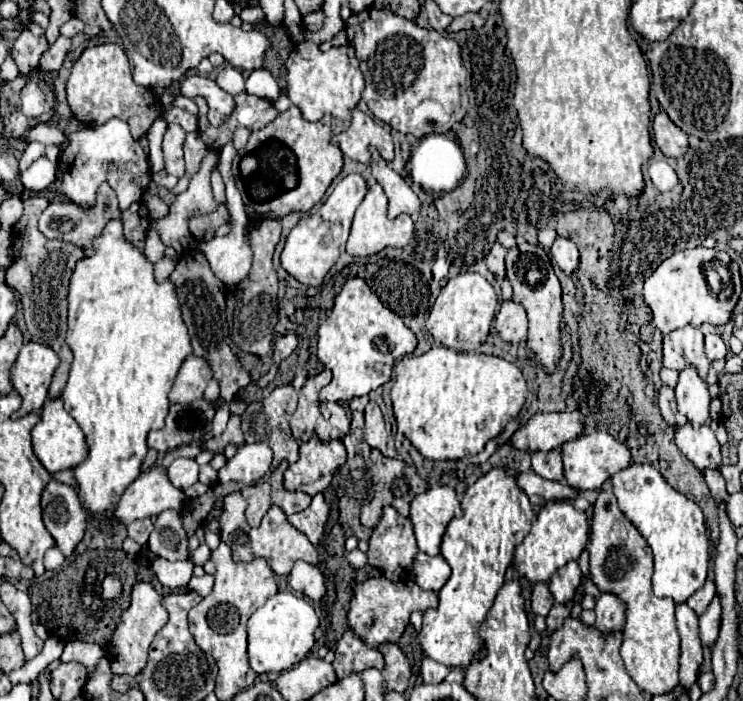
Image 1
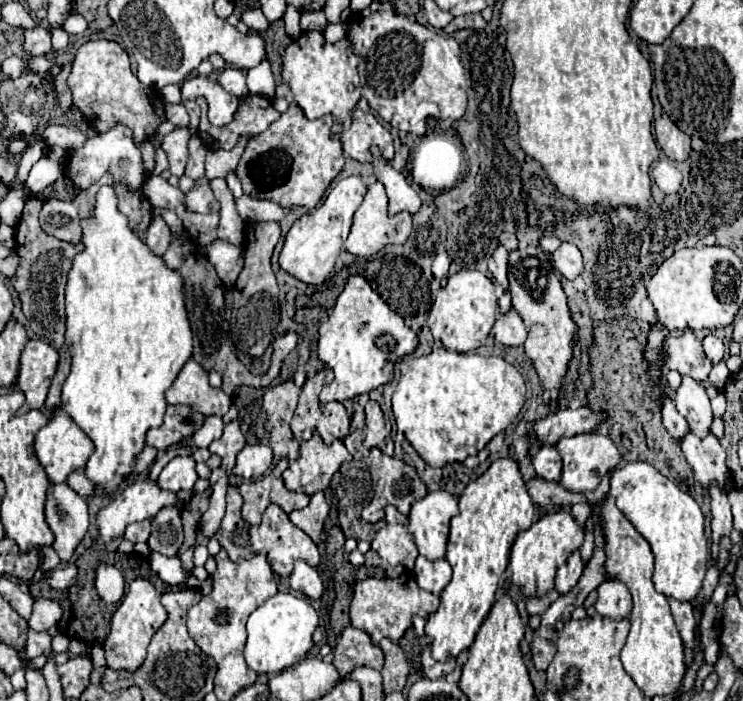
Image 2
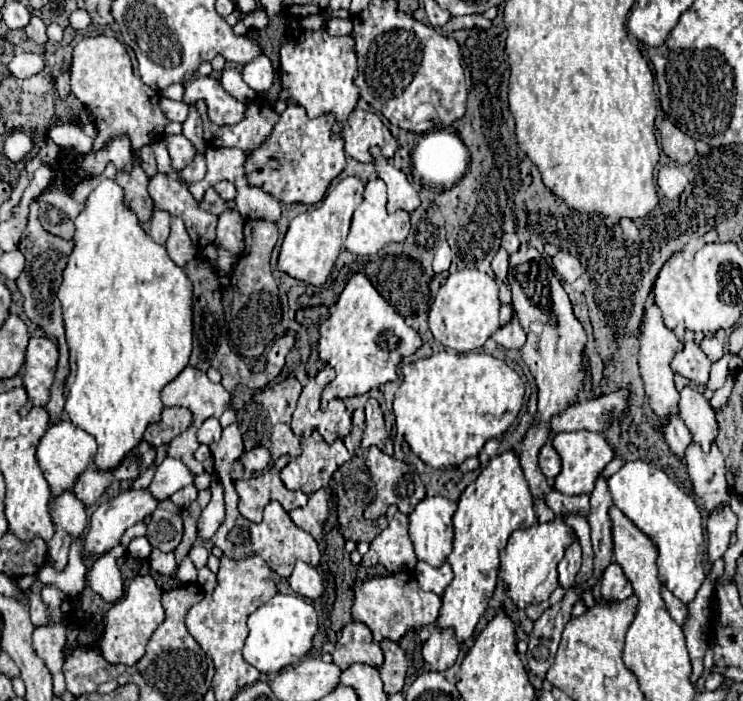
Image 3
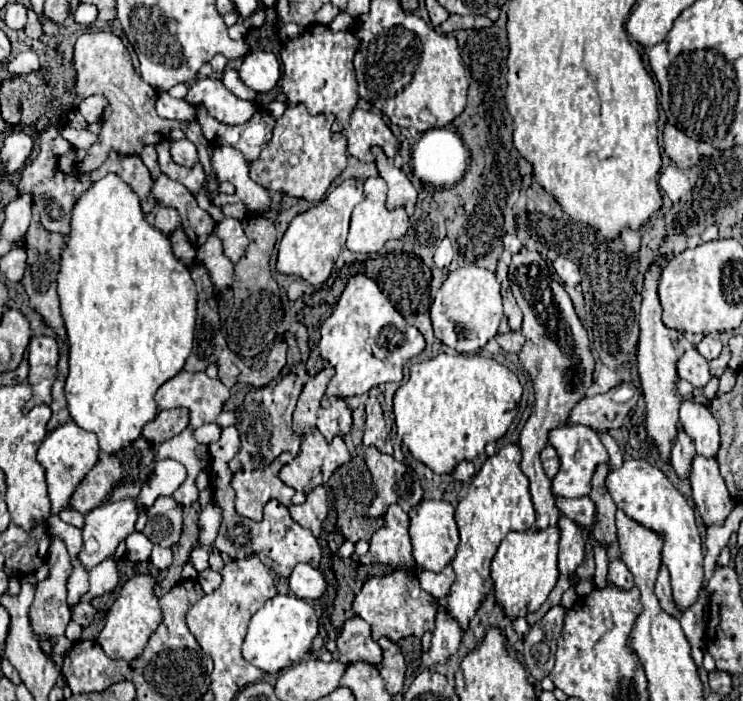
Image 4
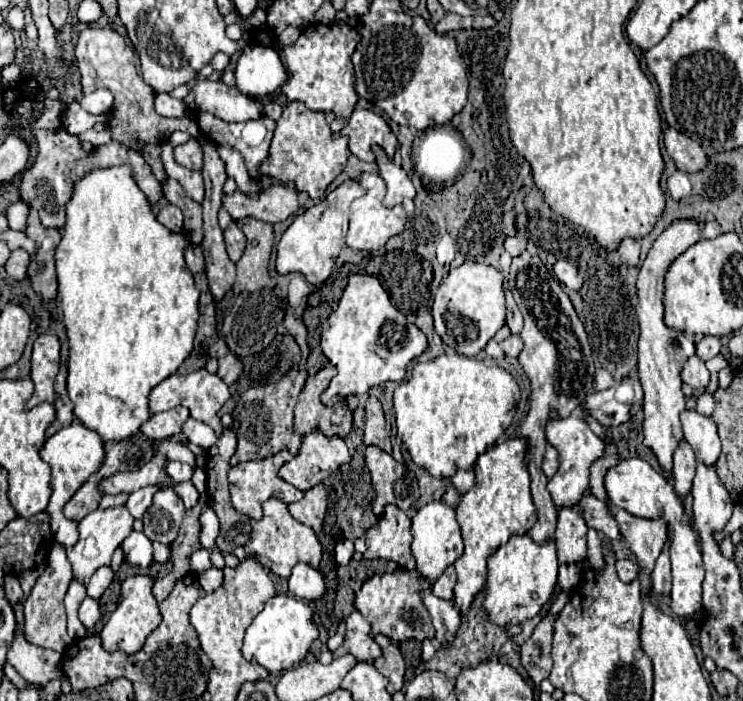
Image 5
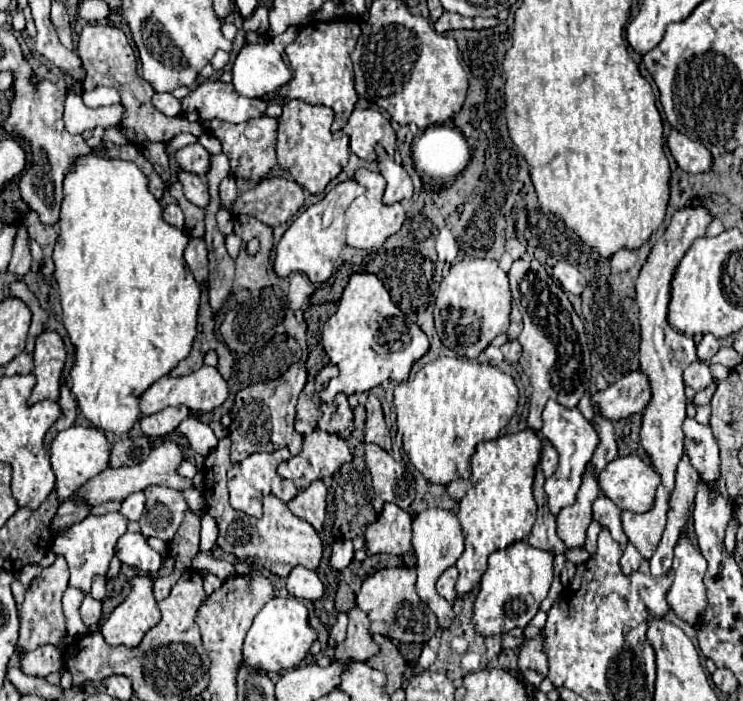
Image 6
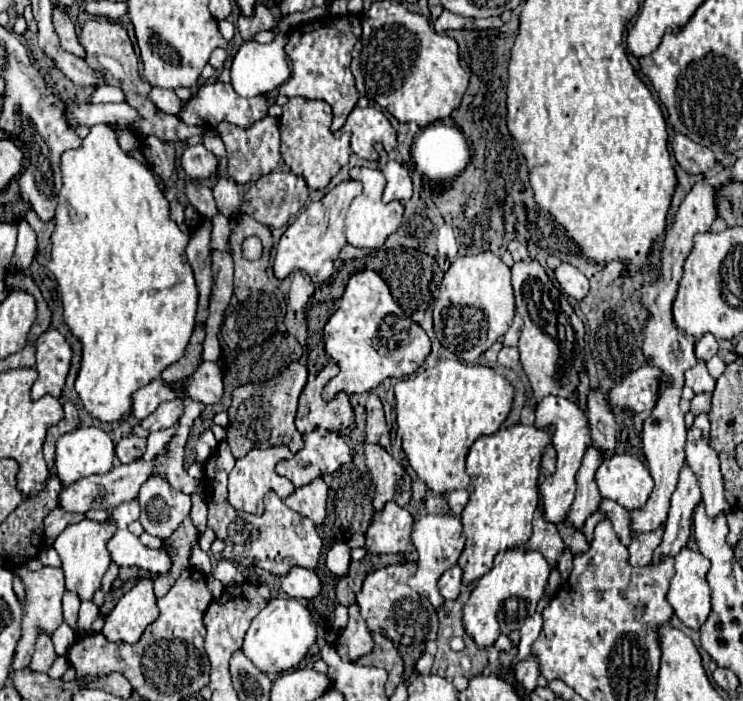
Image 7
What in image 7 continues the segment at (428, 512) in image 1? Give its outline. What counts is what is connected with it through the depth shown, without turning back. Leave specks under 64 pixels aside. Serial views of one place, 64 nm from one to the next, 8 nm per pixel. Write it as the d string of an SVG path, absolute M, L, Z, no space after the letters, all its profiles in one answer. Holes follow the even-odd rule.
M426 514L420 520L414 522L412 528L412 544L418 550L418 570L414 578L408 582L420 596L428 598L430 604L438 610L444 606L444 598L438 592L438 578L458 562L462 550L464 550L464 534L462 534L462 524L460 518L454 514Z

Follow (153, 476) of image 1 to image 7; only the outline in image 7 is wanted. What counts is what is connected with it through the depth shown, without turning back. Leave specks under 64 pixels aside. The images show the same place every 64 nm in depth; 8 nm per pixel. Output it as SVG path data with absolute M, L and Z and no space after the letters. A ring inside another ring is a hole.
M84 518L78 524L68 526L56 540L54 540L54 550L58 552L60 560L62 560L62 570L66 576L66 588L74 590L80 600L90 600L94 590L100 586L102 576L106 574L112 558L108 556L108 540L112 538L112 532L116 532L116 524L112 524L112 520L104 520L104 522L94 522Z

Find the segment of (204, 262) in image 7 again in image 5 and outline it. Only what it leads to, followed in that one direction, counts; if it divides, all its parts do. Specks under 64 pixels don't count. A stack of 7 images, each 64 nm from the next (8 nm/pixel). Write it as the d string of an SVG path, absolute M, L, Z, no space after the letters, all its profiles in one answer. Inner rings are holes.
M190 244L190 246L186 248L186 266L188 266L192 272L202 272L202 270L204 270L204 258L202 258L202 248L200 248L200 246Z

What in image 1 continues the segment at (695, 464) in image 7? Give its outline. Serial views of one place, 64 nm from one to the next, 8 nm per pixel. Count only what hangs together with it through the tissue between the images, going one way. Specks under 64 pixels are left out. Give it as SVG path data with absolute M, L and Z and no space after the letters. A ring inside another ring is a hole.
M688 366L680 372L678 384L676 384L676 402L678 402L680 414L684 414L694 424L694 428L710 420L708 384L696 372L696 368Z

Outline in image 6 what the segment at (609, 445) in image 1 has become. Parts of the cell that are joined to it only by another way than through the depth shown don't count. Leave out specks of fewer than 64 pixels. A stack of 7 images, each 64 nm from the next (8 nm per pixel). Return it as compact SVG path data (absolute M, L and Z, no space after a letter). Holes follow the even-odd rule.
M550 400L542 412L542 436L546 436L552 446L558 450L560 454L560 466L558 470L546 478L544 490L548 494L548 504L550 504L550 512L558 514L564 506L574 504L576 500L576 492L580 490L580 480L584 478L584 468L588 466L588 462L592 460L592 452L596 450L596 444L600 444L596 430L592 428L592 424L578 412L578 408L564 408L560 404L556 404L554 400Z

